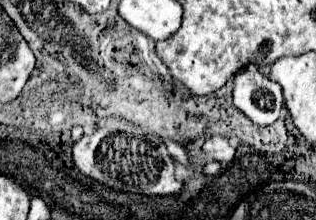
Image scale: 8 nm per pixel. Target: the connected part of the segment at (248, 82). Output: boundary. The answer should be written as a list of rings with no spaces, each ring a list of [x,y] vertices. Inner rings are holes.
[[[239,75],[233,99],[235,107],[257,125],[275,123],[283,109],[281,87],[267,79],[267,75]]]

